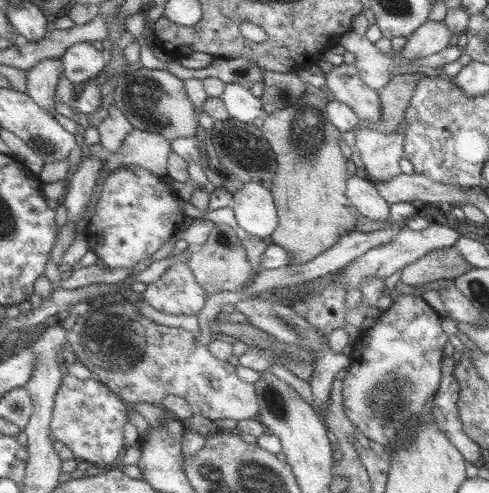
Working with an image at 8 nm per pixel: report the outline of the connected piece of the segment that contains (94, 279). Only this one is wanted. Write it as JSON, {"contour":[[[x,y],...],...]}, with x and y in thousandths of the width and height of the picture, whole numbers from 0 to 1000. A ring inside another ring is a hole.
{"contour":[[[194,533],[192,538],[151,548],[139,566],[125,568],[123,582],[147,588],[192,574],[243,574],[264,556],[270,556],[270,542],[225,546],[213,544],[204,533]]]}

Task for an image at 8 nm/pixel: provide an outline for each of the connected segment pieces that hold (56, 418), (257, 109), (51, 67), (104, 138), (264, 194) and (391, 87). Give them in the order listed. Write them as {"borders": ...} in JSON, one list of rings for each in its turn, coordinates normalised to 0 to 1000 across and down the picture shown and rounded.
{"borders":[[[[137,757],[115,797],[100,866],[110,888],[133,901],[153,929],[188,945],[225,945],[256,907],[252,868],[266,826],[198,767],[164,771]]],[[[462,168],[454,193],[448,197],[458,211],[468,239],[491,249],[515,252],[524,239],[542,231],[536,223],[536,203],[487,170]]],[[[125,120],[90,122],[53,146],[57,197],[102,233],[110,231],[110,191],[129,146],[127,134]]],[[[237,215],[221,221],[221,237],[209,243],[198,260],[204,268],[204,296],[213,300],[217,312],[237,308],[274,262],[249,231],[249,223]]],[[[505,369],[474,398],[481,450],[491,467],[534,485],[552,479],[569,454],[569,436],[554,385],[536,373]]],[[[851,146],[802,156],[802,164],[789,168],[785,178],[771,187],[777,207],[777,249],[761,254],[761,249],[732,243],[726,264],[753,260],[777,272],[798,272],[812,264],[847,193],[847,176],[867,154],[871,154],[867,148]]]]}

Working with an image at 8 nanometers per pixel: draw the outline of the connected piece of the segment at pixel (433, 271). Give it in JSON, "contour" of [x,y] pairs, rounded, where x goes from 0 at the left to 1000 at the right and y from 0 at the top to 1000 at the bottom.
{"contour":[[[924,499],[877,511],[828,540],[818,552],[818,568],[834,580],[853,582],[902,564],[924,568],[965,546],[967,540]]]}

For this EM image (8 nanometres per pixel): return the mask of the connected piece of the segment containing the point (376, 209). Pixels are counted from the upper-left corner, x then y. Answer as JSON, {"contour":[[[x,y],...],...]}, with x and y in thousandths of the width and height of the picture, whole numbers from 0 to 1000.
{"contour":[[[738,349],[712,357],[706,398],[734,436],[757,446],[796,442],[796,416],[777,400],[765,371]]]}

